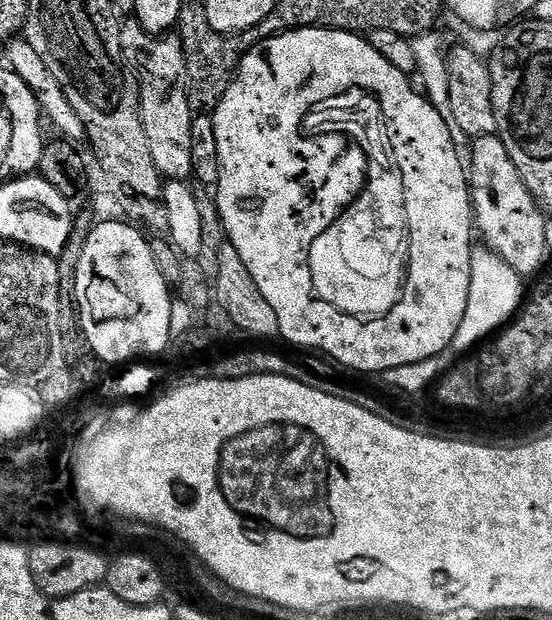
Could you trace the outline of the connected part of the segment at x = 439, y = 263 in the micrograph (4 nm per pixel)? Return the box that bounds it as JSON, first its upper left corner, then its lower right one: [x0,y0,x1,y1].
[212,27,475,373]

